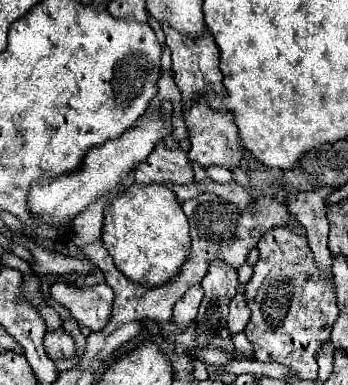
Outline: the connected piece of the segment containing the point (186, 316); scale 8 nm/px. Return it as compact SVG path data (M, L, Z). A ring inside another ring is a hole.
M200 284L192 286L176 304L174 304L174 316L172 316L172 324L176 324L180 330L186 330L198 314L200 302L202 302L202 288Z

